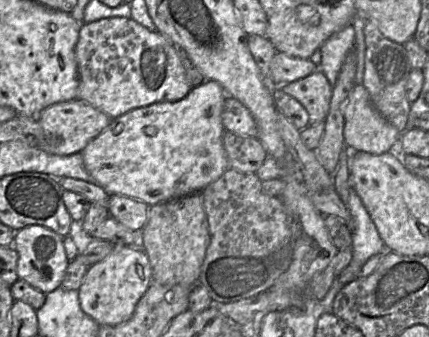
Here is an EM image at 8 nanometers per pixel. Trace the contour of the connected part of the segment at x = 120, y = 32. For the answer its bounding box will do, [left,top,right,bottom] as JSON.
[76,17,192,119]

